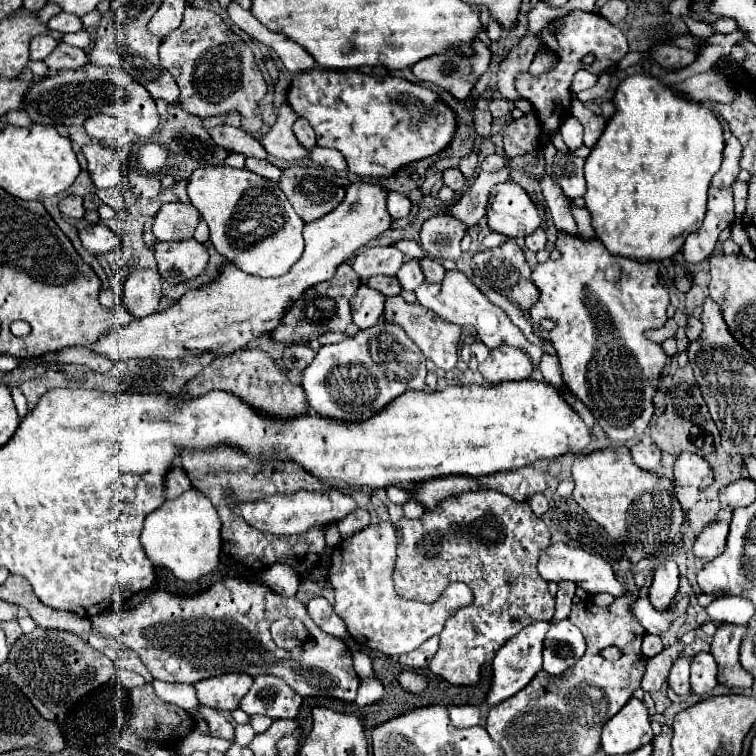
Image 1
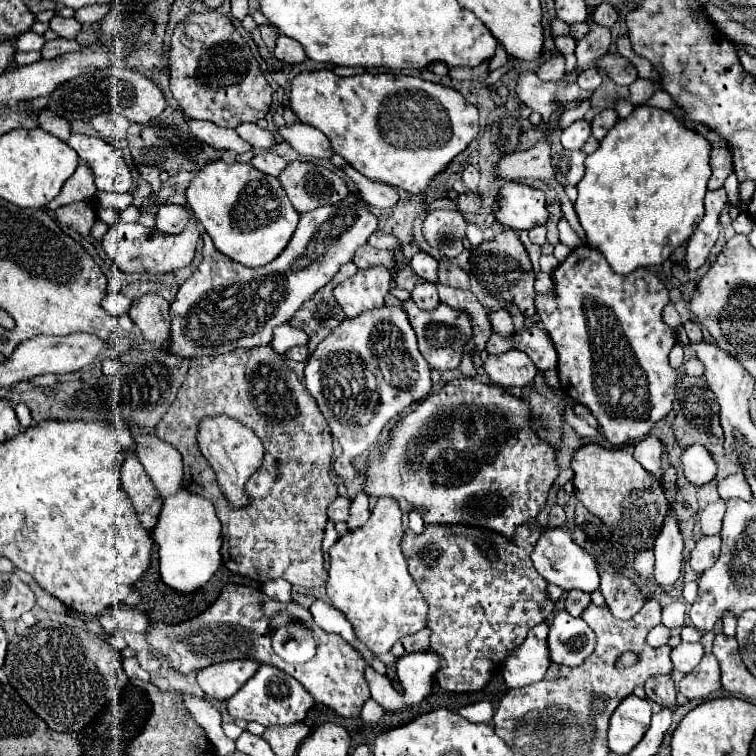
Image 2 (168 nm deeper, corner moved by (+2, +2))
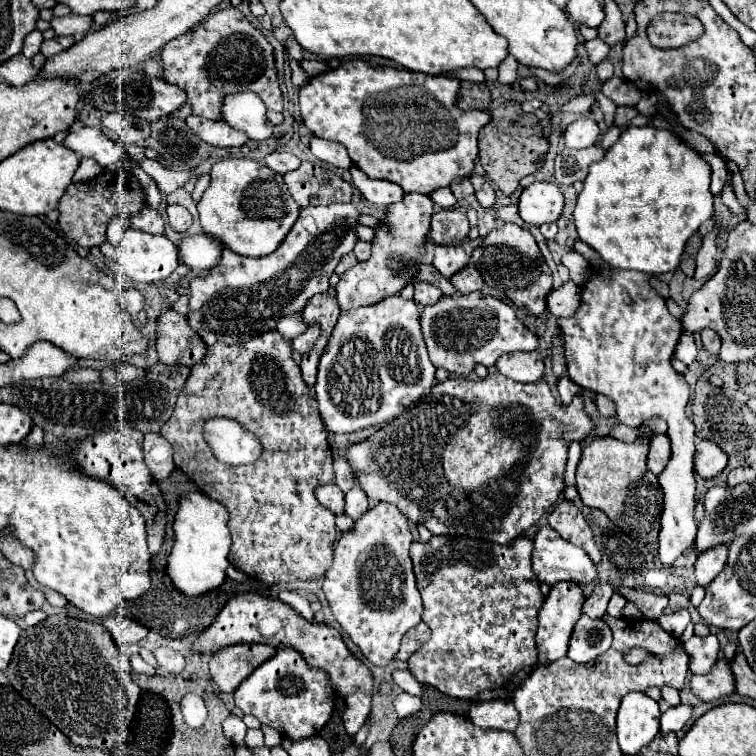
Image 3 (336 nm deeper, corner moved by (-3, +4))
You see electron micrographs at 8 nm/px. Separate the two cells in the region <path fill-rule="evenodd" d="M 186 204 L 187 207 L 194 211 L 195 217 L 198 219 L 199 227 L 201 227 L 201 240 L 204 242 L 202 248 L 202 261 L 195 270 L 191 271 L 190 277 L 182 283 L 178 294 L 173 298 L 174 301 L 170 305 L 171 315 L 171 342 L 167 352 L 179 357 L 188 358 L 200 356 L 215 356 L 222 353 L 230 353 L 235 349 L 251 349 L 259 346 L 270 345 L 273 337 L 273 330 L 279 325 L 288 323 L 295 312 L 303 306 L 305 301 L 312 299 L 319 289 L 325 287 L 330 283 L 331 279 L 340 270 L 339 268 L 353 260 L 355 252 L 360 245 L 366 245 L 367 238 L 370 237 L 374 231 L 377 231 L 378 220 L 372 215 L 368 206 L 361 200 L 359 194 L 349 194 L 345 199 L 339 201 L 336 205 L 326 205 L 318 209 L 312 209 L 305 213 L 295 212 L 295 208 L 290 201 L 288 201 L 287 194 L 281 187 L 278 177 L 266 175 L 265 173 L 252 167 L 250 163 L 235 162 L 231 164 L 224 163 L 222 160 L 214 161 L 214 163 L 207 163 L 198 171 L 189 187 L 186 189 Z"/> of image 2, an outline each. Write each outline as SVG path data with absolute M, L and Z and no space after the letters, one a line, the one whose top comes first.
M220 160L214 161L214 163L207 163L207 165L204 165L204 167L195 174L194 178L189 183L189 187L186 189L186 195L187 207L194 211L195 217L198 219L199 227L201 227L201 231L205 231L207 235L211 237L216 249L220 251L220 253L223 253L223 255L229 257L229 259L233 259L233 261L242 263L242 265L246 265L247 267L259 267L267 265L267 263L271 263L271 261L275 260L283 249L286 249L292 233L295 231L296 225L300 219L300 213L295 212L295 208L293 208L291 202L288 201L287 194L285 194L283 187L281 187L278 177L266 175L255 169L255 167L252 167L249 162L244 164L241 162L227 164Z
M349 194L336 205L326 205L300 214L286 249L275 260L259 267L247 267L220 253L213 240L202 231L202 261L190 277L182 283L178 294L170 305L171 342L167 352L179 357L215 356L230 353L235 349L251 349L270 345L273 330L288 323L305 301L312 299L319 289L330 283L339 268L353 260L360 245L378 228L377 217L372 215L359 194Z

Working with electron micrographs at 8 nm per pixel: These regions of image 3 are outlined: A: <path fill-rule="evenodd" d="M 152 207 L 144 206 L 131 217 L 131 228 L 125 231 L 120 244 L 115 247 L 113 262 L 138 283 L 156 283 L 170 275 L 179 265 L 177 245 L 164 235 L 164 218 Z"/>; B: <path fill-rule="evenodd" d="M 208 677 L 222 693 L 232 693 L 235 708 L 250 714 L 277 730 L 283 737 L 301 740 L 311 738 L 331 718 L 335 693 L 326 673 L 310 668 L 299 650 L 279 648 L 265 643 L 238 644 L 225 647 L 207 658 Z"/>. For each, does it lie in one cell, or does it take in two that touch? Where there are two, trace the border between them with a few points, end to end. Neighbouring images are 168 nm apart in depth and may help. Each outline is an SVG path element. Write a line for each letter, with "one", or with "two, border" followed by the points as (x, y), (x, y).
A: two, border (131, 228), (144, 230), (148, 233), (163, 234)
B: two, border (277, 649), (271, 657), (262, 662), (233, 691), (234, 693)

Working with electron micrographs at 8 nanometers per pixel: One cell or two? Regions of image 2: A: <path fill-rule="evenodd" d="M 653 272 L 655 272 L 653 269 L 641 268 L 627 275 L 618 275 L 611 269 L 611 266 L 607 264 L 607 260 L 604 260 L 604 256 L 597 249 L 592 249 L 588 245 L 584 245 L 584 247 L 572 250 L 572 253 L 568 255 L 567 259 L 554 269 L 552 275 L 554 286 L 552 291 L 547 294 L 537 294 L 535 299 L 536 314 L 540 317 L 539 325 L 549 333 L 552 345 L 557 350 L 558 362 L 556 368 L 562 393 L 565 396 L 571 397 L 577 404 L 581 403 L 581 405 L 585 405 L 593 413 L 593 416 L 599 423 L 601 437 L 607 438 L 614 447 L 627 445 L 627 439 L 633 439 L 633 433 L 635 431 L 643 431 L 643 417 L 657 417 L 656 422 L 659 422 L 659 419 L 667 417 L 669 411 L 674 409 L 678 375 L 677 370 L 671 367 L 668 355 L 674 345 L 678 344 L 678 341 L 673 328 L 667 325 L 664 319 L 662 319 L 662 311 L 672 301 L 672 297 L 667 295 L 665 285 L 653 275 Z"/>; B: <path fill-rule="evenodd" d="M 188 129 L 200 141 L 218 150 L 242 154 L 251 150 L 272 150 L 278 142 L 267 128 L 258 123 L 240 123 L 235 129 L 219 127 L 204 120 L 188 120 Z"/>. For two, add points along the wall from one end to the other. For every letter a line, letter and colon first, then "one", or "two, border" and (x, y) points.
A: one
B: two, border (235, 129), (244, 139), (255, 149)

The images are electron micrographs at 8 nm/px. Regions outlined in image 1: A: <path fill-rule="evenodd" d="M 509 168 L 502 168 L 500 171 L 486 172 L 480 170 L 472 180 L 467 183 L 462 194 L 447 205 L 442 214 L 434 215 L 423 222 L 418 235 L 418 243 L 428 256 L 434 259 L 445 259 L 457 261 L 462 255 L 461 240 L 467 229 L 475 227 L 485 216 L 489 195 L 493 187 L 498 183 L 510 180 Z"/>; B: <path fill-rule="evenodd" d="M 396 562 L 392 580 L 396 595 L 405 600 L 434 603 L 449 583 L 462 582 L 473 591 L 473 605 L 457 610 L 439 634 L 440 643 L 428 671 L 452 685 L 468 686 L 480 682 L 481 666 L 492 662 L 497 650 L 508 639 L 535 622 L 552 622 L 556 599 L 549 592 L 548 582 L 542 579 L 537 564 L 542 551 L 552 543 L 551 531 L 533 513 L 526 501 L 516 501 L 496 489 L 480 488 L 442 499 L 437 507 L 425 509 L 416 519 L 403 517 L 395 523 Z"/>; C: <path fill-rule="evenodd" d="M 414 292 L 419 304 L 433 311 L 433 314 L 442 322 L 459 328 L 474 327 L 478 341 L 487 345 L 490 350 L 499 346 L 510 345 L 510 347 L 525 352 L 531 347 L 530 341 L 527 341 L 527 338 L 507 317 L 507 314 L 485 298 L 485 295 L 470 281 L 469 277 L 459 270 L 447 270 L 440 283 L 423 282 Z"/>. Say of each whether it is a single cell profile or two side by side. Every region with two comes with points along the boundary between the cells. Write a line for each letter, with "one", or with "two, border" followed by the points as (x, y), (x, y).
A: two, border (443, 213), (458, 219), (467, 228)
B: one
C: one

